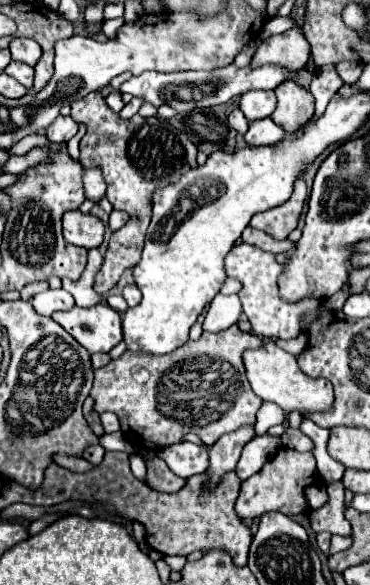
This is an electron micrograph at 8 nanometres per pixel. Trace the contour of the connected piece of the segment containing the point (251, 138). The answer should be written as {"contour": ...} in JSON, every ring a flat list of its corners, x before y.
{"contour":[[270,118,250,122,248,132,244,134,244,138,250,146,272,146,272,144,280,142,284,136,286,136,286,132,280,126,276,126]]}

